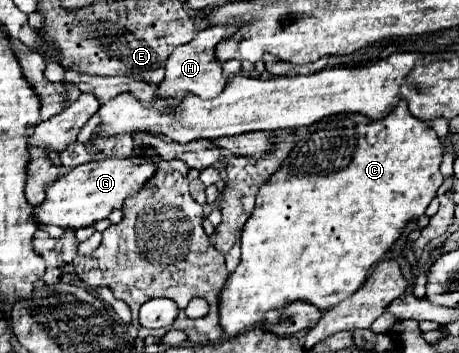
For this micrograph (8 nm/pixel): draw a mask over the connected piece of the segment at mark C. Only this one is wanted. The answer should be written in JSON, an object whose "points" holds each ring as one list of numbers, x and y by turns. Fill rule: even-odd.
{"points":[[398,103,396,109,390,115,386,115,384,119,370,119,370,117,360,115,360,113,346,113,346,115,340,113,340,115,324,117,324,121,318,121,318,123,310,125,308,129,302,129,300,133,306,133,306,137,296,143,296,147,292,149,288,159,282,163,280,171,274,173,270,177,270,181,260,187,258,197,256,197,256,209,244,225,242,261,240,261,238,269,228,277,226,287,222,291,222,299,220,299,220,325,222,325,224,333,228,333,230,337,238,335,240,331,244,331,248,327,260,325,264,321,266,311,282,309,288,301,302,299,302,301,308,301,308,303,316,305,318,309,326,311,326,309,334,307,336,303,344,301,346,297,350,297,352,293,356,293,356,289,360,289,360,285,366,281,372,265,376,265,380,261,380,257,386,251,390,251,392,245,398,241,398,237,404,233,404,227,408,225,408,221,418,219,426,213,430,201,436,197,436,191,442,185,442,175,440,175,442,145,440,145,440,139,430,125,426,125,424,121,420,121,408,113,408,103]]}

